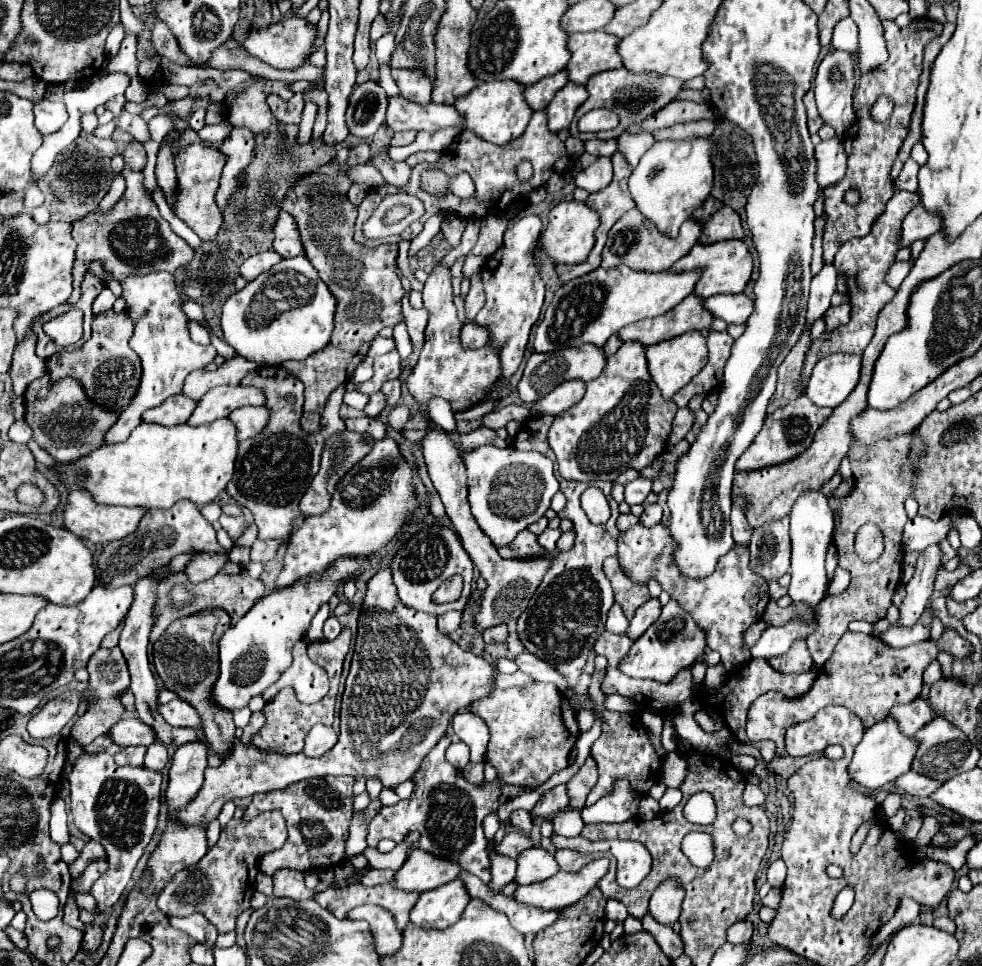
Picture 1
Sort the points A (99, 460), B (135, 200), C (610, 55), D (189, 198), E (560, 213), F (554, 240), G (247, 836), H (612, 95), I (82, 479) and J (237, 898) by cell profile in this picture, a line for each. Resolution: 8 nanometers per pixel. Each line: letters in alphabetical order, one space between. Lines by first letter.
A I
B
C
D
E F
G J
H

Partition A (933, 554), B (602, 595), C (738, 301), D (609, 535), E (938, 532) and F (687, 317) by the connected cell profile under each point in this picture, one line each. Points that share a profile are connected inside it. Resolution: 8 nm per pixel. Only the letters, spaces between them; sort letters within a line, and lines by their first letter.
A
B D
C
E
F

